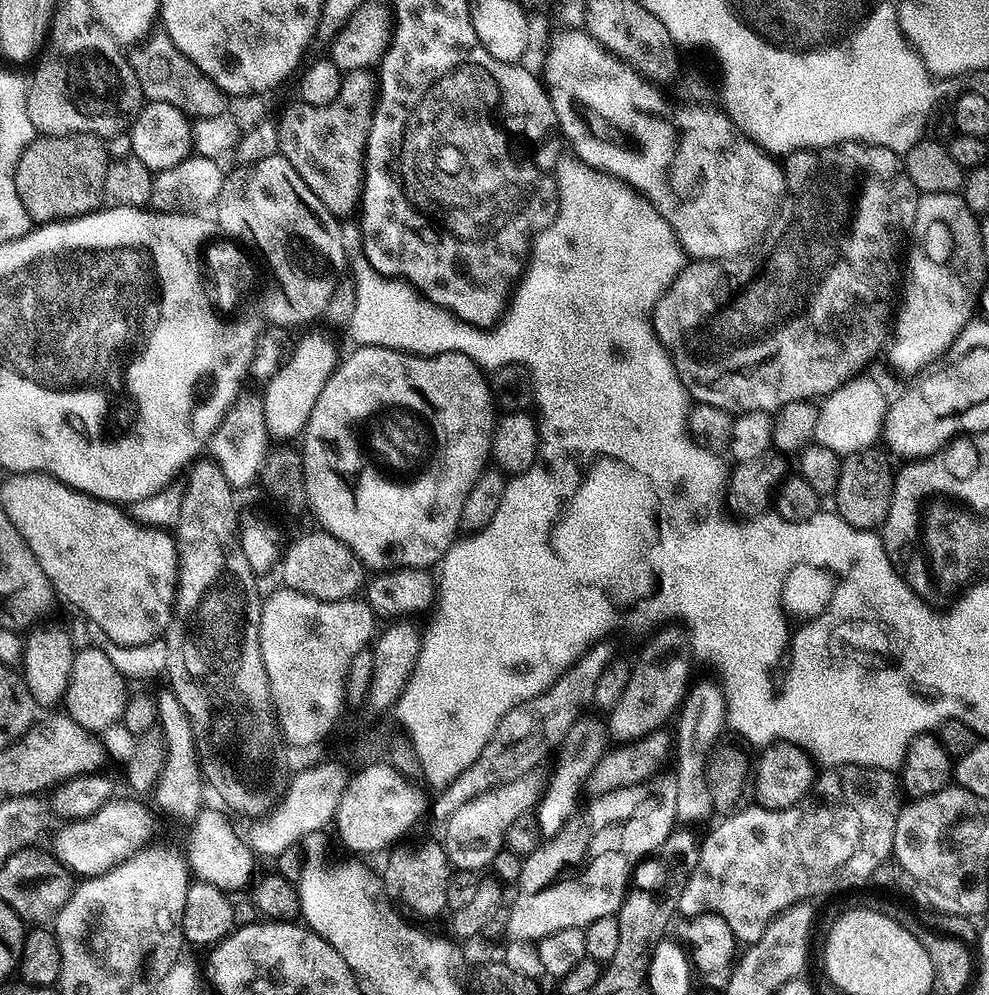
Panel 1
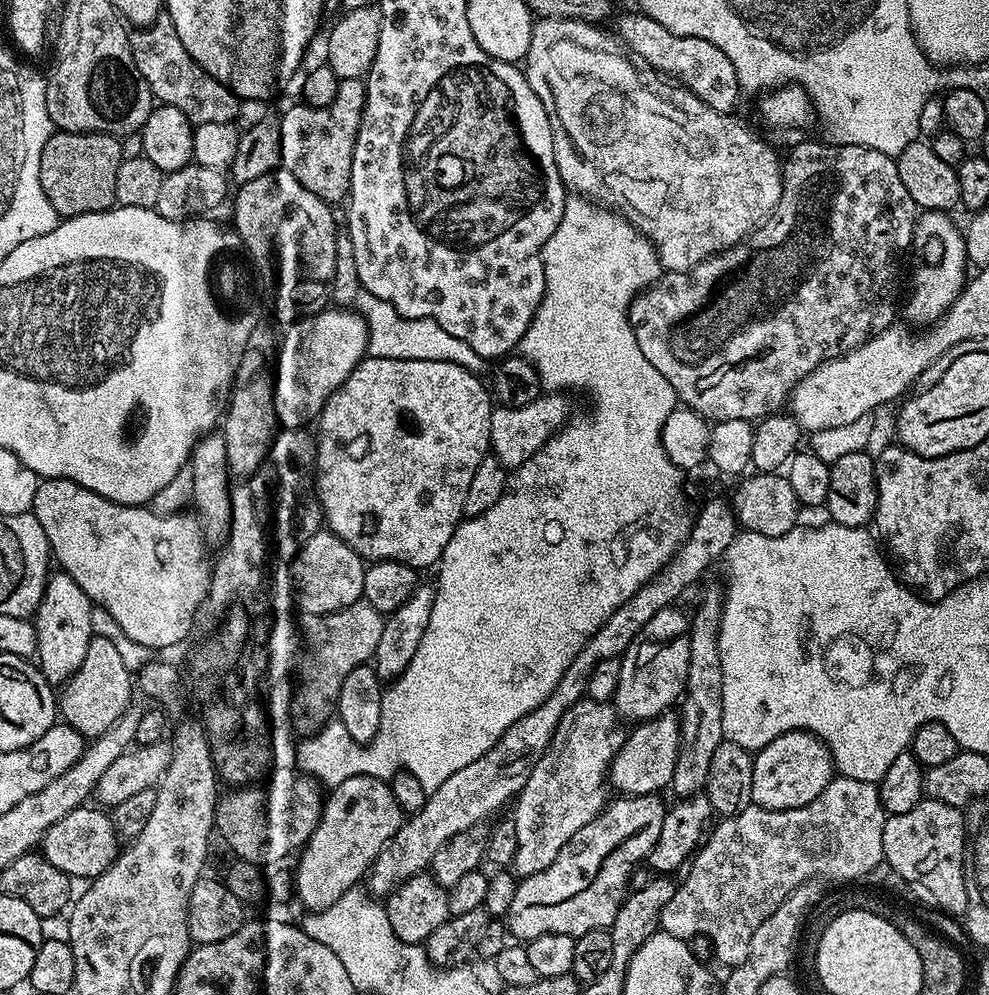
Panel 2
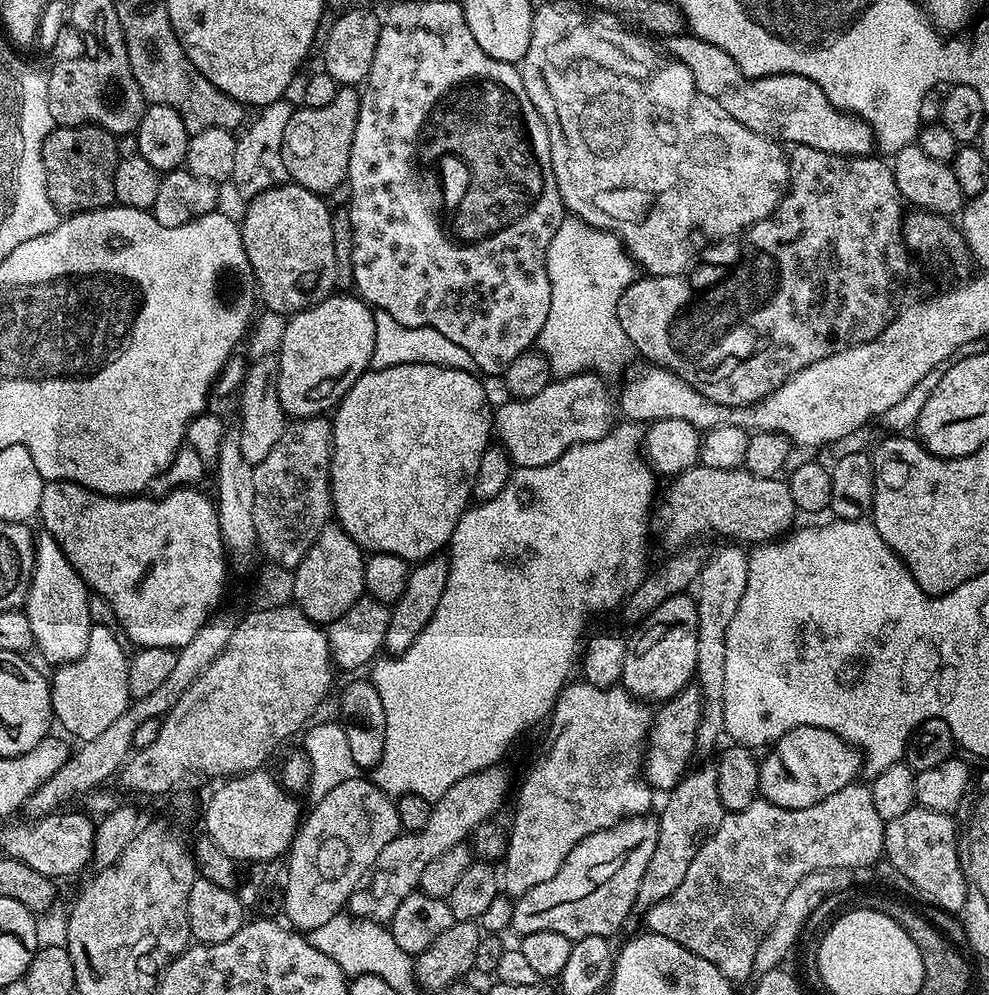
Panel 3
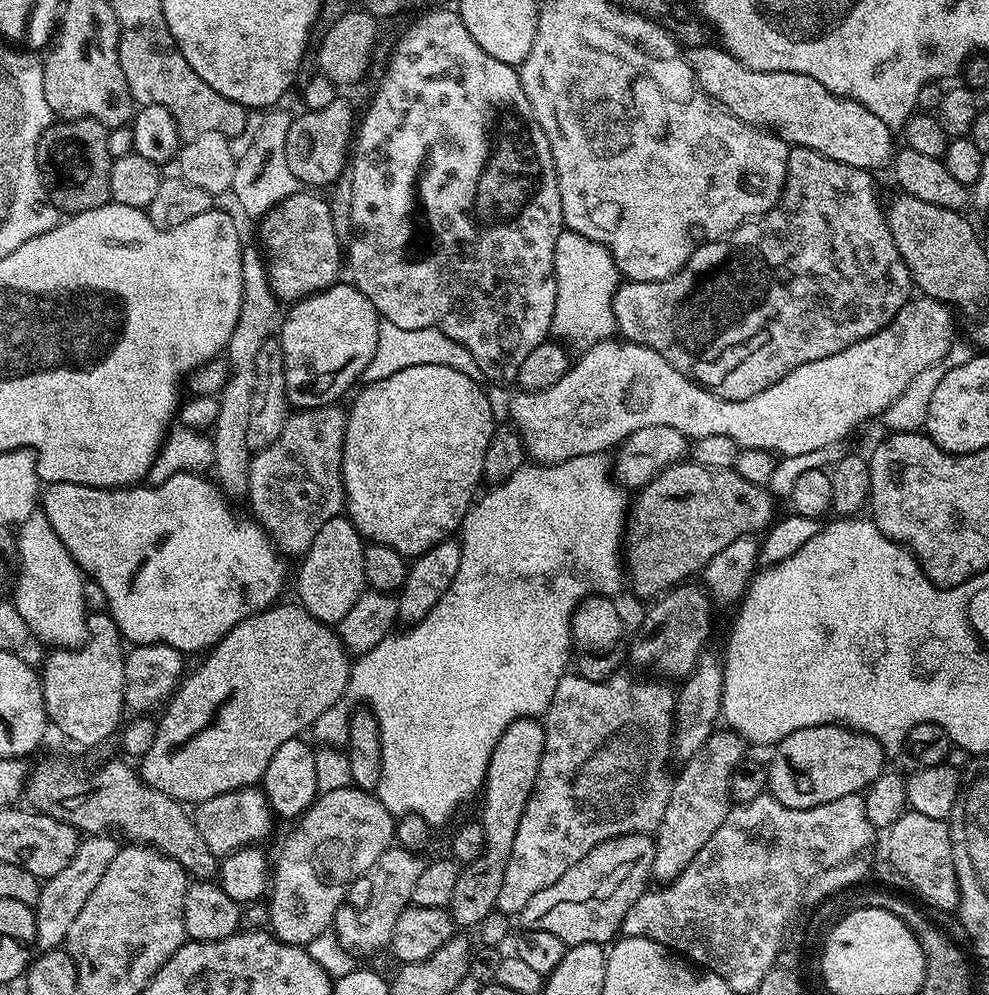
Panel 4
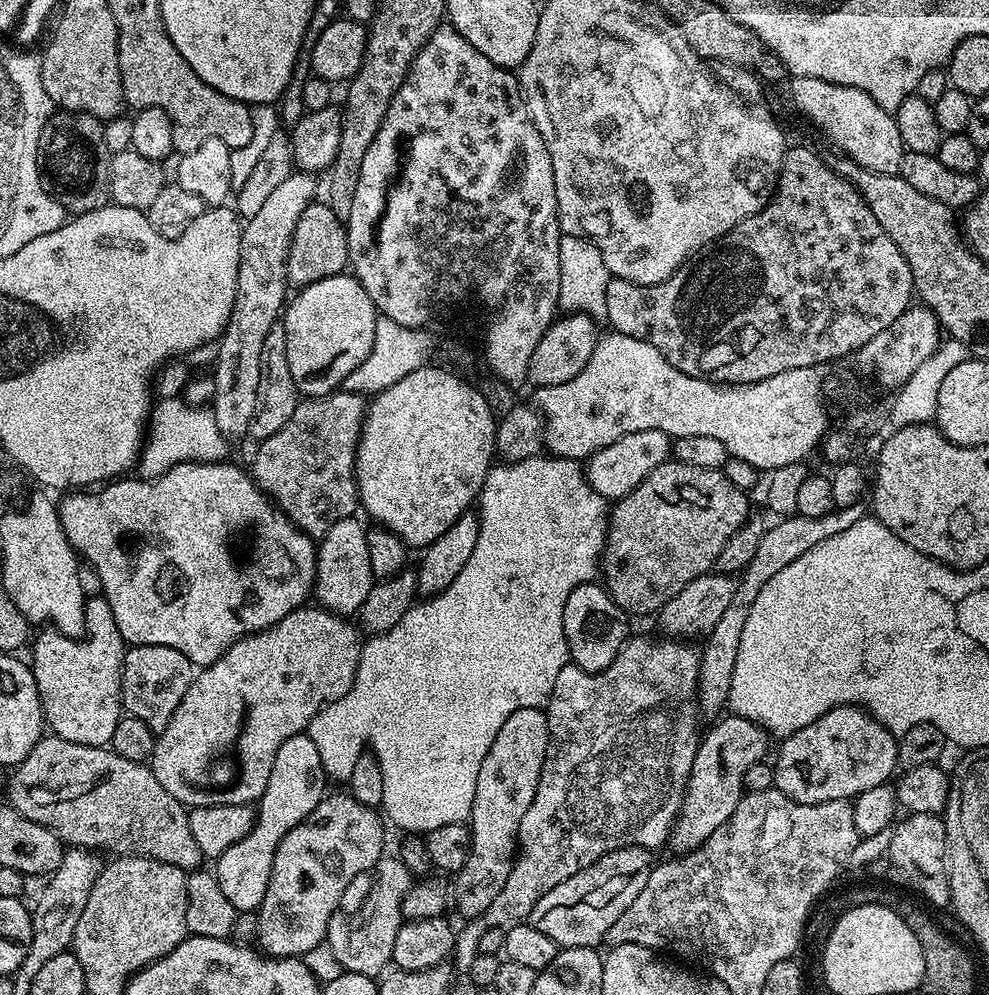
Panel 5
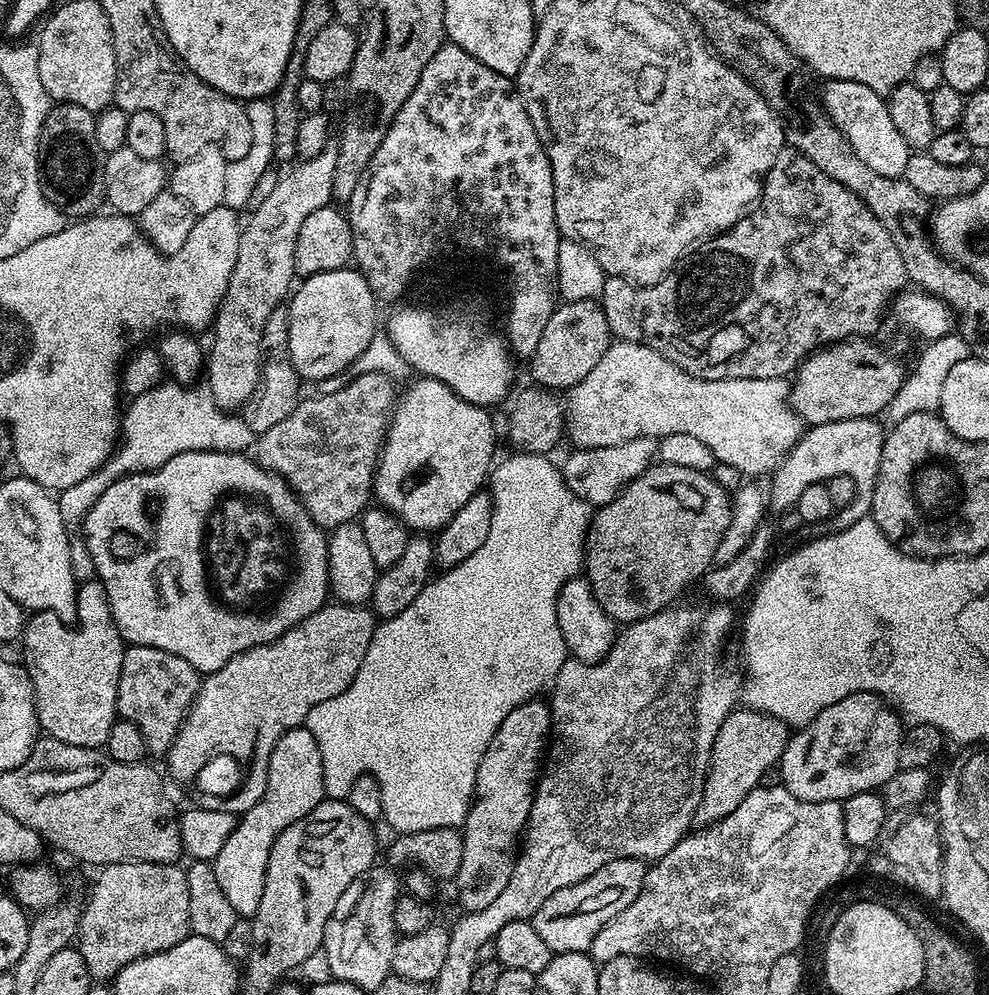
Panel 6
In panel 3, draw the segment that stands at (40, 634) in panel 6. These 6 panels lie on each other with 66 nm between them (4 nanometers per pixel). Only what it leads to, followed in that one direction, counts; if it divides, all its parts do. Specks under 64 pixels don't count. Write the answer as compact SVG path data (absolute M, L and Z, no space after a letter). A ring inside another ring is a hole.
M100 622L93 623L90 630L90 642L86 642L86 654L69 664L59 665L56 672L50 676L52 690L52 715L57 725L61 724L72 736L77 736L77 741L83 742L97 737L109 726L113 725L122 713L127 710L130 703L127 674L130 656L124 653L120 645L121 637L111 632L106 625Z

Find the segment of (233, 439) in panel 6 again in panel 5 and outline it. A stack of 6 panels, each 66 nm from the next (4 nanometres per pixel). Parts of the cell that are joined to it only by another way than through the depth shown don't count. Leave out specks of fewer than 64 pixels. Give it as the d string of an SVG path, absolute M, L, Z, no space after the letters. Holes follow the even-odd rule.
M183 398L157 399L146 425L144 443L134 465L139 479L156 480L179 464L218 464L230 448L230 442L218 430L218 422L207 407L188 404Z

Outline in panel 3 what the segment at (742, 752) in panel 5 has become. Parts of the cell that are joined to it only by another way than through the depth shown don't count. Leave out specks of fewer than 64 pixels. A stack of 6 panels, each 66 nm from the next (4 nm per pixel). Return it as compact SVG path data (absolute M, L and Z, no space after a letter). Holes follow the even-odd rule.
M715 767L694 768L683 775L679 784L667 793L668 801L665 802L664 809L658 812L657 845L654 846L636 895L635 907L639 911L648 911L678 888L682 879L686 878L694 854L725 818L726 811L720 801Z

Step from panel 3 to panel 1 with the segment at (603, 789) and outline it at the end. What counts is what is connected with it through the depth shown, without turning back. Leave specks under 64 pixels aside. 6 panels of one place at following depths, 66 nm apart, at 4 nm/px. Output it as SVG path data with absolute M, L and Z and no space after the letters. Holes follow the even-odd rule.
M581 719L573 724L572 729L564 737L559 745L560 753L556 756L556 765L552 768L552 777L547 777L546 787L543 789L542 795L534 808L534 816L536 814L536 824L540 827L540 832L544 838L556 836L565 824L572 819L577 811L578 803L576 799L580 796L580 790L587 785L588 775L594 770L595 764L600 760L601 756L606 752L605 733L592 720Z

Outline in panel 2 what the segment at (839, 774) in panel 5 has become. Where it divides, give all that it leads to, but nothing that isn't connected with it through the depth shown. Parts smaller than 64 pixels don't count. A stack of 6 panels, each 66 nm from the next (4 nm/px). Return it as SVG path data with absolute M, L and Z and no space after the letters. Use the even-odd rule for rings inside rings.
M787 732L752 756L751 803L771 812L801 808L818 799L833 779L832 751L813 732Z

